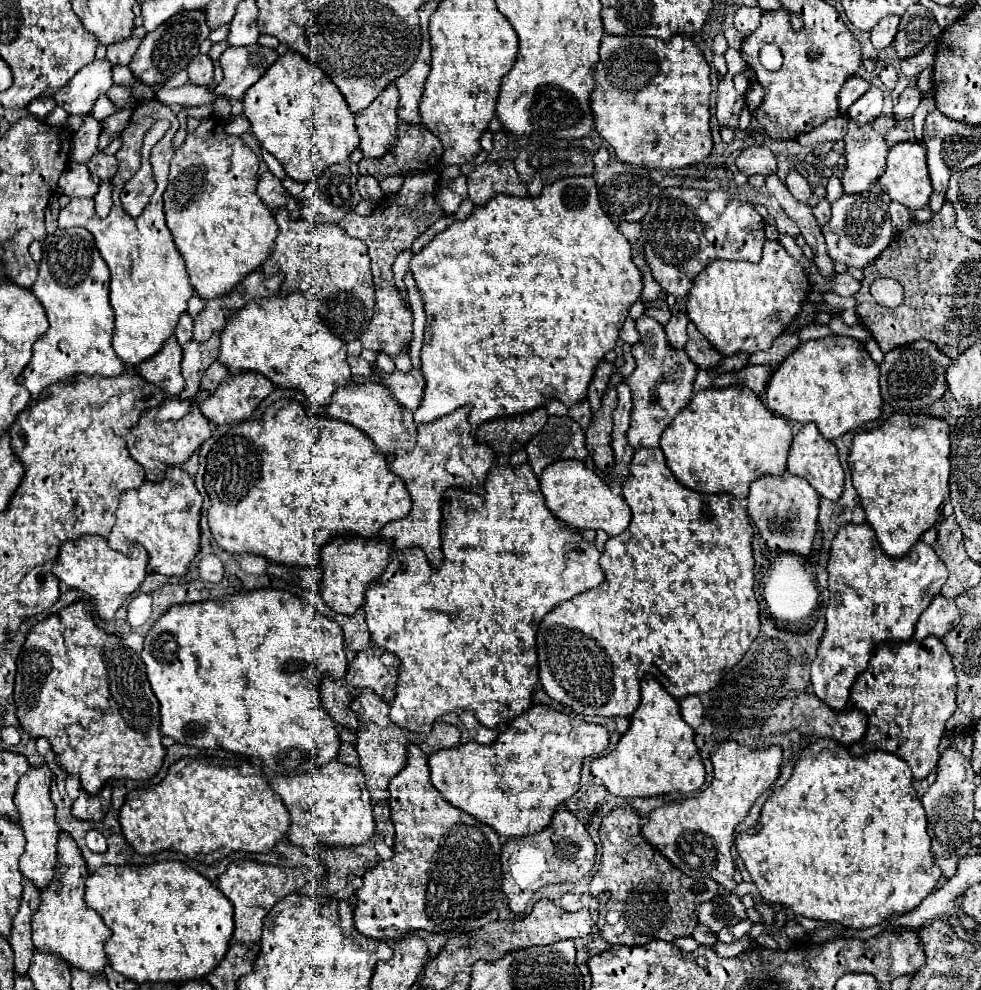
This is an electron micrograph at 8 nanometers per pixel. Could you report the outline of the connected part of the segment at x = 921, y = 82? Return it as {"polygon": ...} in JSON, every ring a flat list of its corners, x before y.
{"polygon":[[926,68,924,72,920,72,920,76,918,76,918,82,916,82,916,86,920,88,920,92,926,96,928,92,930,92,930,88,932,88,932,70,930,68]]}

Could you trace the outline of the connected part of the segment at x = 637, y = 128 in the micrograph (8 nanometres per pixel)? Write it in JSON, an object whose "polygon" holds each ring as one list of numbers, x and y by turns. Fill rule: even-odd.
{"polygon":[[604,36,602,46,600,46,600,62,596,68,596,90,590,96,592,102,592,112,594,112,594,124,596,132,614,148,616,156,622,162,634,164,634,166,646,166,646,168,660,168,660,170,670,170,670,168,686,168,692,164,700,164,712,150,712,134,710,134,710,66,704,60,702,52,698,46,684,36,672,36,670,40,656,40,656,38,642,38,642,36]]}

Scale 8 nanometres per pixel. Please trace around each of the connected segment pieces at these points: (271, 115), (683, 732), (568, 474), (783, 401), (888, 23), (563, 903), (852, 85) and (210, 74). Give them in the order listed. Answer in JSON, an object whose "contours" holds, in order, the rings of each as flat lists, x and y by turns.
{"contours":[[[296,52,280,56,266,76,250,86,242,104,244,116,252,124,260,146,268,150,296,182,316,180,330,164,346,162,358,148,354,114,344,96,322,70,308,64,306,58]],[[644,676,640,682,640,708,630,716,630,728,620,738,614,752,592,760,590,772,600,780,600,784,618,798,650,798,664,794,692,794,698,792,704,784,706,772,700,758,700,752,694,744,694,730,684,722,678,702,664,690,664,686,654,676]],[[558,460,544,468,540,476,540,490,544,494,546,506,554,516,578,530,604,530,608,536,622,534,632,518,626,500,616,494,608,484,604,484,584,462,578,460]],[[828,336,822,340,808,340,772,374,766,386,766,406,786,420,800,424,814,422,826,440,836,440,880,418,882,396,878,372,878,364,854,338]],[[886,16,882,18,872,30,870,30,870,40,876,50,882,50,894,42,898,30,898,16]],[[564,894,560,900,560,908,568,910,568,912,578,912,586,906,590,906,590,904,588,904,586,896,580,896,580,894]],[[850,76,848,78,848,82,844,84,844,88,842,88,842,92,840,92,840,112,842,114,846,114,848,112,848,108,850,108,850,104,854,104,854,100,858,100,860,96,864,96,864,92,870,88,870,82,866,82,866,80,862,80,860,76]],[[198,54,192,58,192,62,186,68,190,84,196,86,208,86,214,80,214,64,208,58,208,54]]]}

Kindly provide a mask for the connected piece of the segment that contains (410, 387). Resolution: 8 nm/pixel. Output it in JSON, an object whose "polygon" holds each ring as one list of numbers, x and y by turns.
{"polygon":[[412,368,410,372,396,370,394,374,384,374,382,382,404,408,416,412,416,408,422,402,422,388,424,388,424,380,418,370]]}

